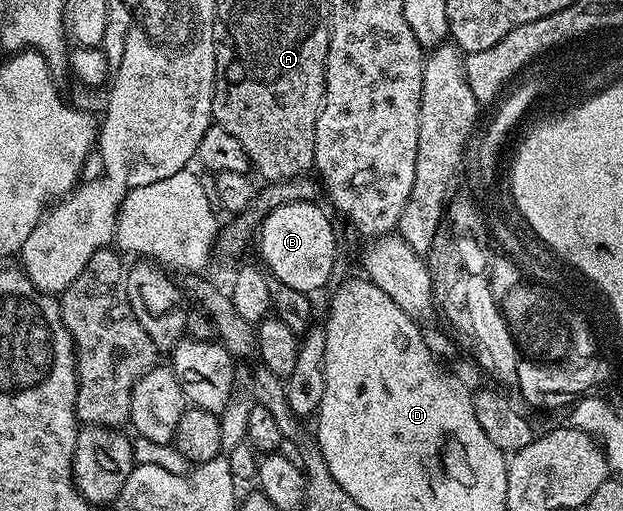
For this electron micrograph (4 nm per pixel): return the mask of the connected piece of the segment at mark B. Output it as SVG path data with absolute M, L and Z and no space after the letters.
M291 201L272 209L260 222L257 235L257 245L259 241L261 255L270 269L268 272L285 283L287 287L308 295L315 294L315 291L326 285L333 273L337 259L337 241L333 225L318 205L312 201Z

